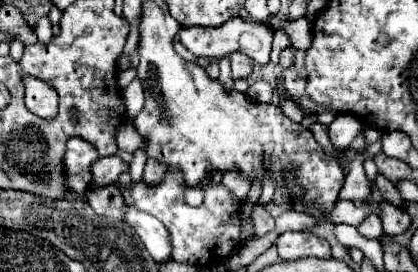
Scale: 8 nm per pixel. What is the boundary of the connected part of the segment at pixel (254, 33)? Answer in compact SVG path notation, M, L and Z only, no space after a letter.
M233 17L225 25L219 25L219 27L181 27L179 39L197 57L221 59L223 55L231 55L233 51L243 51L247 57L255 59L255 63L267 65L271 45L273 45L273 33L275 31L267 23L245 21L241 17Z

